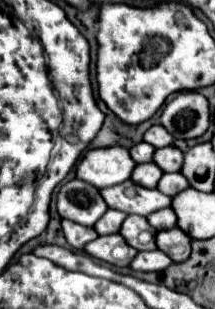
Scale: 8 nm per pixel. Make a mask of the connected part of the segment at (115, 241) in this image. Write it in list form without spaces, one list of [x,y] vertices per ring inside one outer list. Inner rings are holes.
[[[121,233],[115,235],[101,235],[97,239],[93,239],[85,251],[95,257],[101,259],[116,267],[127,267],[133,261],[133,257],[137,255],[137,251],[127,244]]]

